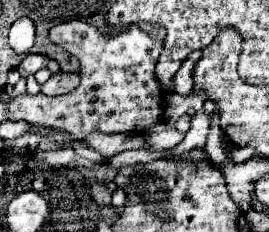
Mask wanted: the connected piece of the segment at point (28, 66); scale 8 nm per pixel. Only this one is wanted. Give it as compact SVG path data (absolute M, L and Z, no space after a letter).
M25 55L25 59L21 61L21 65L17 67L17 71L21 73L21 77L29 77L29 75L33 75L33 73L37 73L39 69L43 69L43 67L47 67L49 71L53 71L53 73L57 73L61 67L59 67L59 63L55 63L53 59L49 59L49 57L45 57L45 55Z

